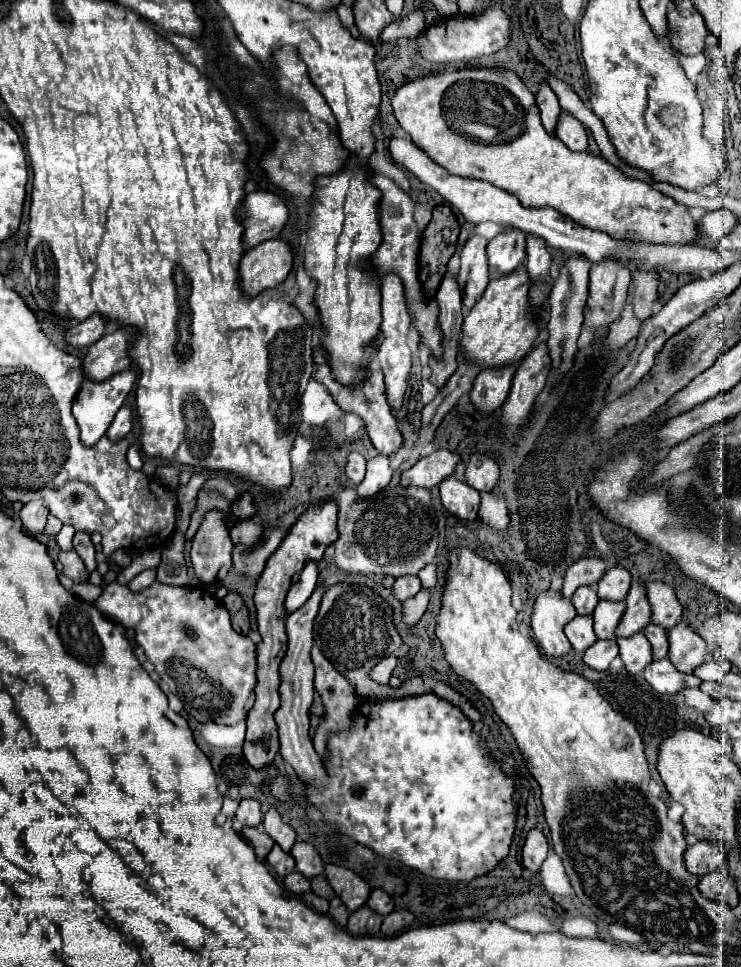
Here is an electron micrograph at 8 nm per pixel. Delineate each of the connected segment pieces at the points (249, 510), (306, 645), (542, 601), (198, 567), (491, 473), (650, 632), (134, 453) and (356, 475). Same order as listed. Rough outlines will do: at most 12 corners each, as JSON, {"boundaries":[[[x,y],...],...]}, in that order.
{"boundaries":[[[252,494],[232,504],[236,518],[246,518],[256,512]],[[318,584],[288,614],[276,712],[280,754],[300,782],[326,778],[308,736],[314,696],[312,626],[326,592]],[[544,590],[532,632],[548,656],[570,650],[564,626],[576,616],[560,592]],[[222,510],[206,512],[192,538],[196,576],[210,584],[232,566]],[[470,454],[466,482],[476,490],[494,490],[498,464]],[[658,624],[644,628],[654,660],[666,658],[668,632]],[[137,445],[131,446],[126,454],[130,468],[141,470],[144,464]],[[350,452],[346,476],[354,484],[362,482],[366,458]]]}

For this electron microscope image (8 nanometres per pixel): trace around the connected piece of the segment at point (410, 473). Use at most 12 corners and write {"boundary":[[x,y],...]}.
{"boundary":[[436,450],[400,474],[400,484],[432,488],[454,474],[456,452]]}

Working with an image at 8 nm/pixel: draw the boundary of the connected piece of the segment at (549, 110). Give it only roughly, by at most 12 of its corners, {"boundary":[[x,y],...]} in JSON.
{"boundary":[[538,86],[536,104],[546,132],[554,134],[560,114],[556,94]]}

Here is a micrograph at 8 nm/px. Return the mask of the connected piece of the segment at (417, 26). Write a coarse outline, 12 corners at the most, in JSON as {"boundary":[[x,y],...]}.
{"boundary":[[422,10],[394,20],[382,40],[416,38],[424,30]]}

